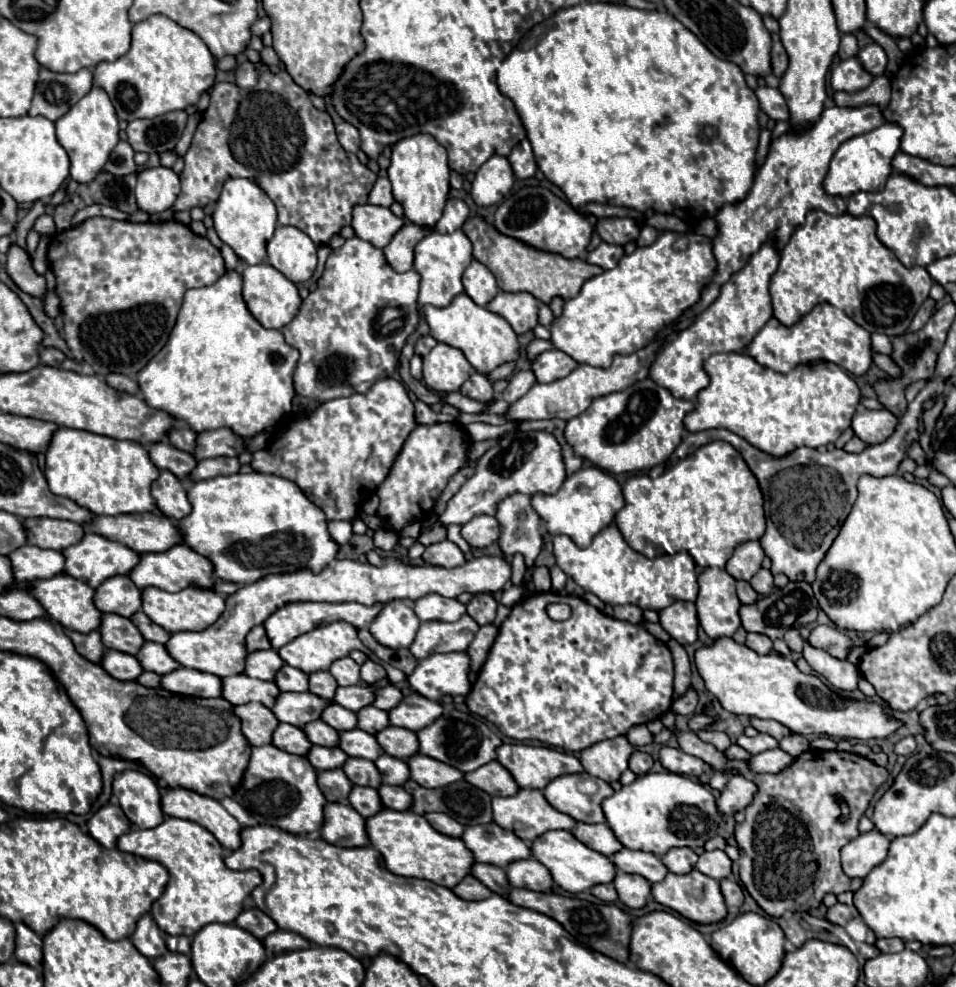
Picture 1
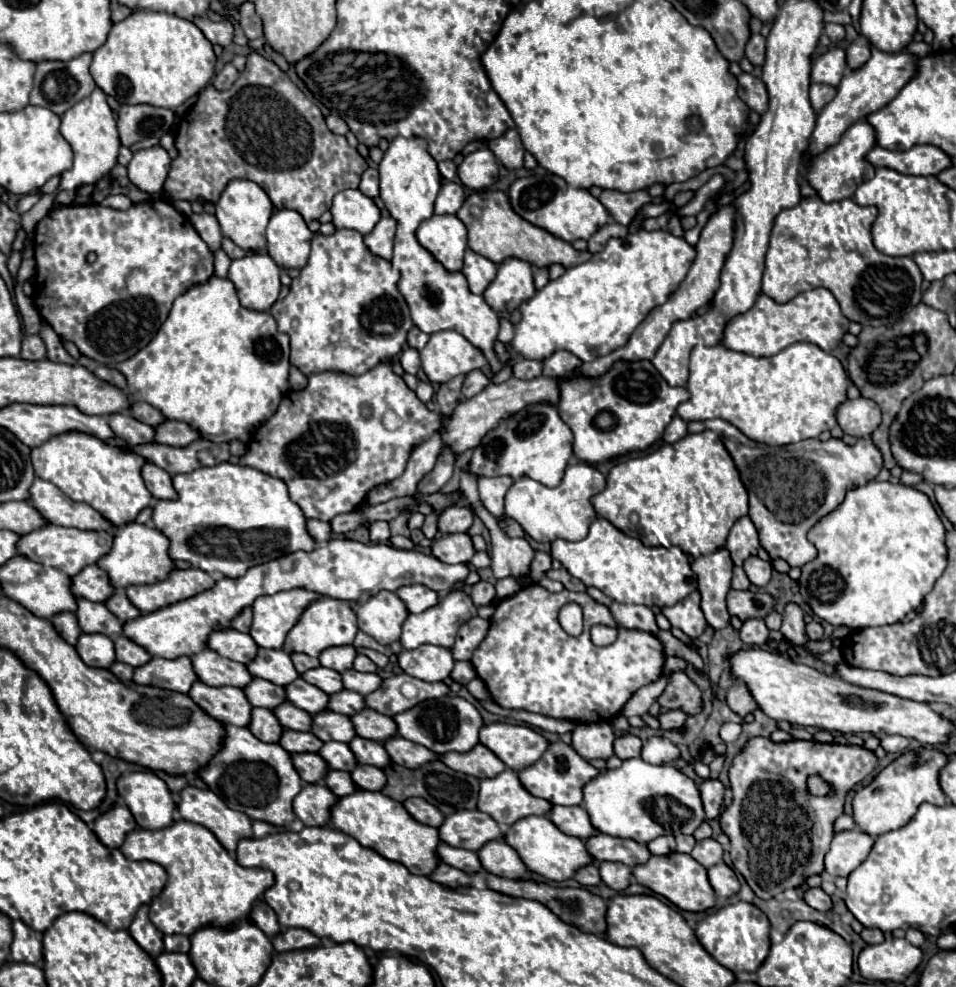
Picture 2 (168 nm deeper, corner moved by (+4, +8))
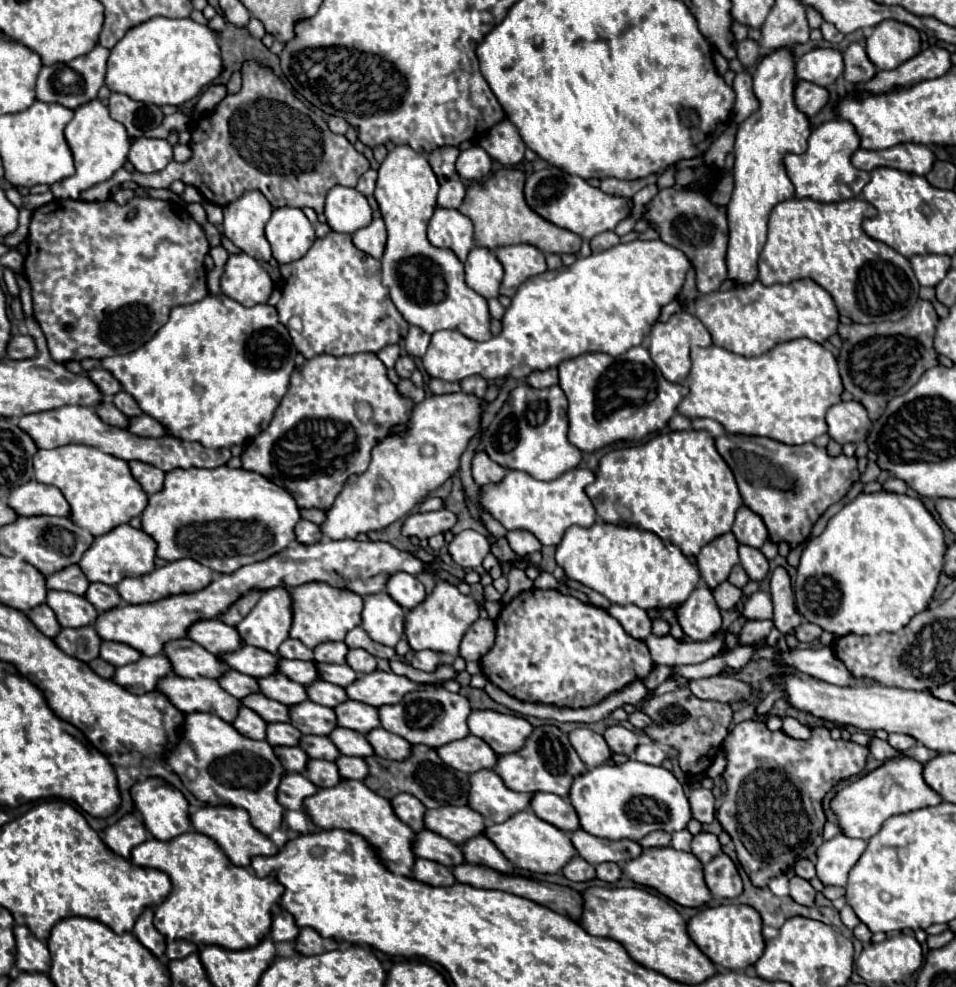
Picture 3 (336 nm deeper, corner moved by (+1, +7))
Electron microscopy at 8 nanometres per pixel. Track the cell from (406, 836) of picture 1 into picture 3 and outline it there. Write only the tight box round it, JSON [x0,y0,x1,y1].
[304,780,416,876]

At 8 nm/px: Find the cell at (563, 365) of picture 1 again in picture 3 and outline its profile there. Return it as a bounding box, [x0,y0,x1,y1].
[558,346,688,452]

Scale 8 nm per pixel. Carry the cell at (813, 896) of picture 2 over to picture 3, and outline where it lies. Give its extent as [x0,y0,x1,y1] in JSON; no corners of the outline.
[788,876,816,906]

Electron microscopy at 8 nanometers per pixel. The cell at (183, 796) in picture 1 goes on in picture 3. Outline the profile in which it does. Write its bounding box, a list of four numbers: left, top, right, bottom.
[190,806,278,866]

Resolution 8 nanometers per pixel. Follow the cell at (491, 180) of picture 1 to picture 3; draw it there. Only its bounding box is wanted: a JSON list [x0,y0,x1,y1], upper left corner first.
[456,146,492,180]

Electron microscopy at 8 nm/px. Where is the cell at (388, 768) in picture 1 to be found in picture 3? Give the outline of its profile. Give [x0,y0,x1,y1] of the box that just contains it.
[328,728,374,756]

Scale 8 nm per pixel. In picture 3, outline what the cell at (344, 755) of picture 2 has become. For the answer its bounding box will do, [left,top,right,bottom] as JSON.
[300,736,340,762]

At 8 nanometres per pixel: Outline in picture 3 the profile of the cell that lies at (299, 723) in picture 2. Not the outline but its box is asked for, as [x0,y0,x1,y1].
[240,694,288,722]

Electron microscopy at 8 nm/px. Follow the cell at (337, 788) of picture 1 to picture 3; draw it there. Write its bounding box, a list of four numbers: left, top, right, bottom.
[274,746,308,772]

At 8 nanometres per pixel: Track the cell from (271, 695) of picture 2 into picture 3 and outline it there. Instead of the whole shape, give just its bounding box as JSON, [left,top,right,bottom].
[218,670,258,698]

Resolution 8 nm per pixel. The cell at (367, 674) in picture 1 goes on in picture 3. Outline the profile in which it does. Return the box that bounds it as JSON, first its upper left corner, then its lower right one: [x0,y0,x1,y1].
[346,648,376,674]

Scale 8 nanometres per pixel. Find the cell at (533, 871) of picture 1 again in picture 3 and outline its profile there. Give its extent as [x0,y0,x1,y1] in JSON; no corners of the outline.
[462,834,514,874]

